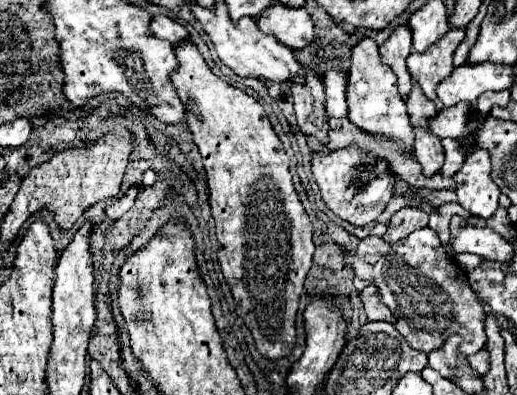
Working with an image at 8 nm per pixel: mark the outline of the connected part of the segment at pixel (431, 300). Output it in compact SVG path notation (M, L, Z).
M425 227L425 229L413 231L405 239L393 243L391 249L389 249L389 253L383 259L379 259L375 265L367 265L353 251L345 251L343 259L345 259L347 265L353 267L353 273L359 279L371 281L377 287L381 303L385 303L393 311L393 315L397 317L397 323L395 323L397 331L405 337L407 343L411 343L413 349L421 349L421 351L441 349L443 341L449 335L453 335L453 333L457 333L457 335L463 337L461 343L459 343L459 347L457 347L457 351L461 355L473 355L479 349L483 349L483 345L485 345L483 321L485 321L487 313L485 313L483 305L479 303L475 291L469 287L465 271L461 271L461 267L457 267L457 263L451 261L451 257L445 253L445 247L441 245L441 241L439 241L439 237L437 237L437 233L433 229Z

